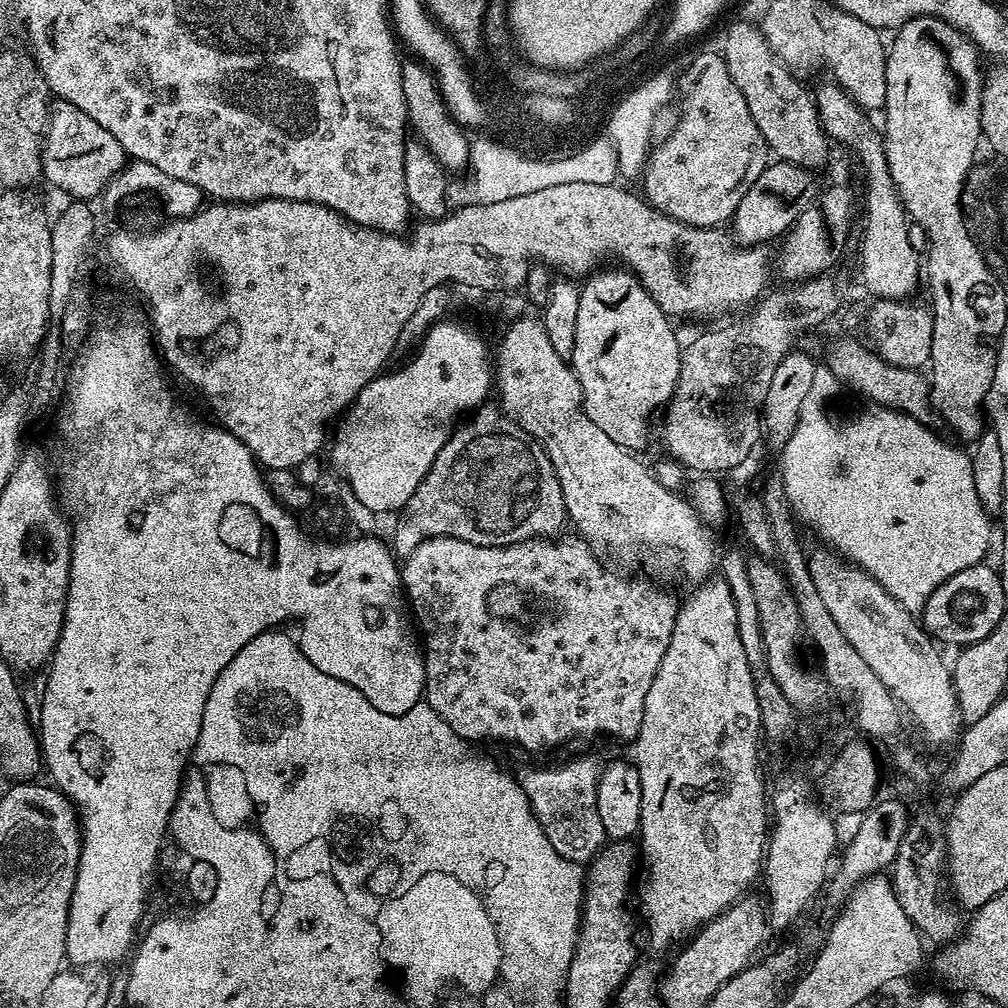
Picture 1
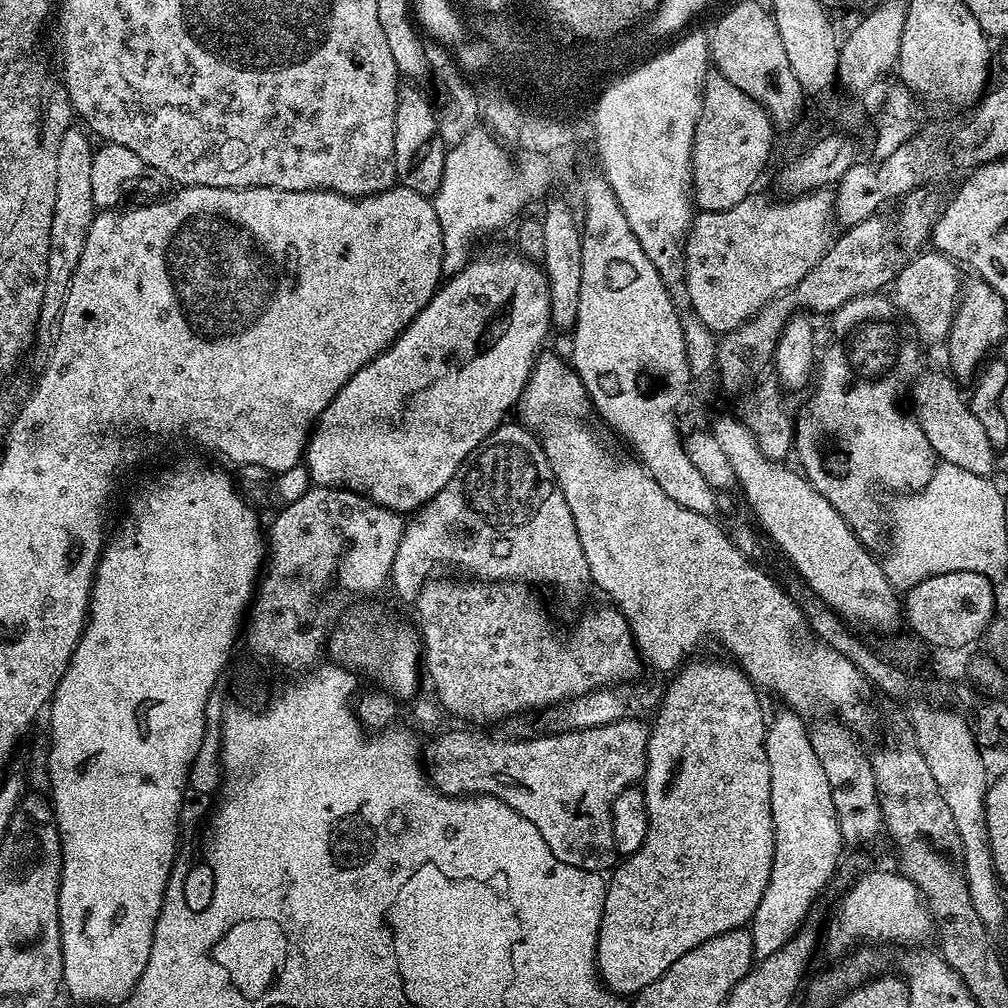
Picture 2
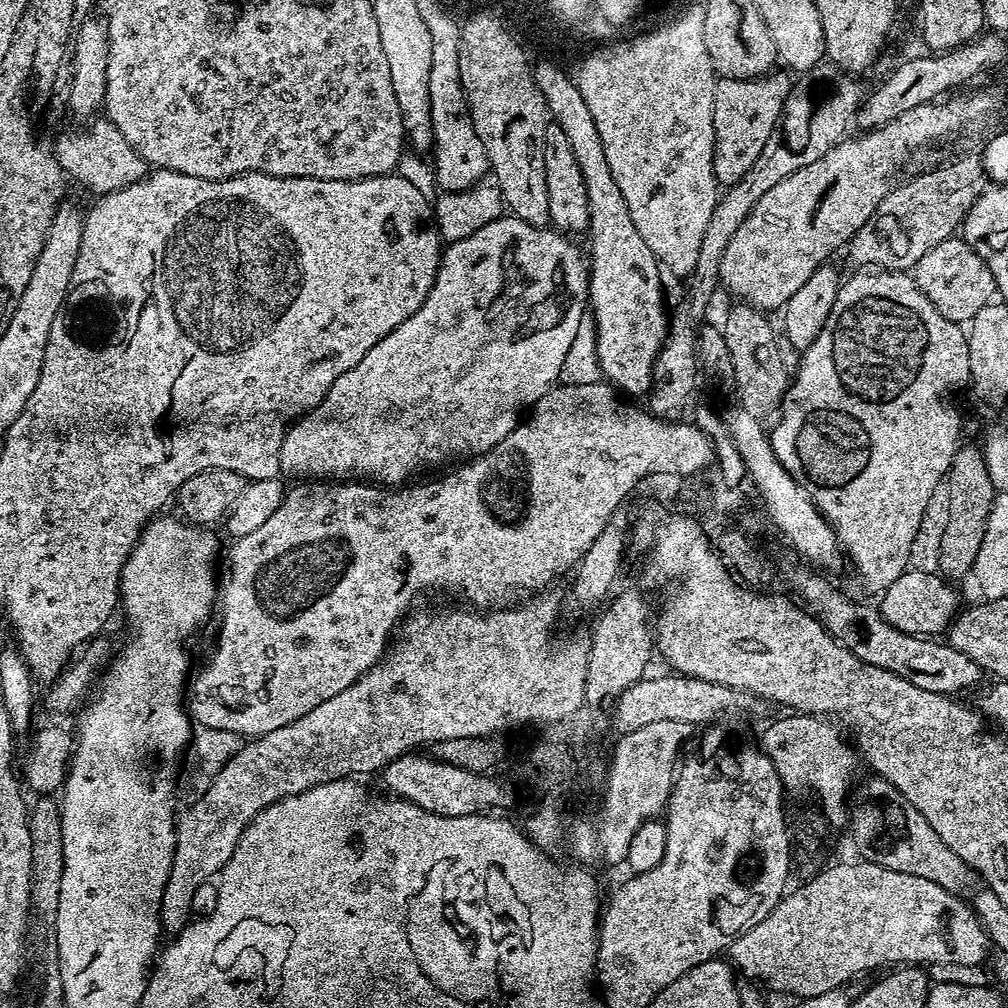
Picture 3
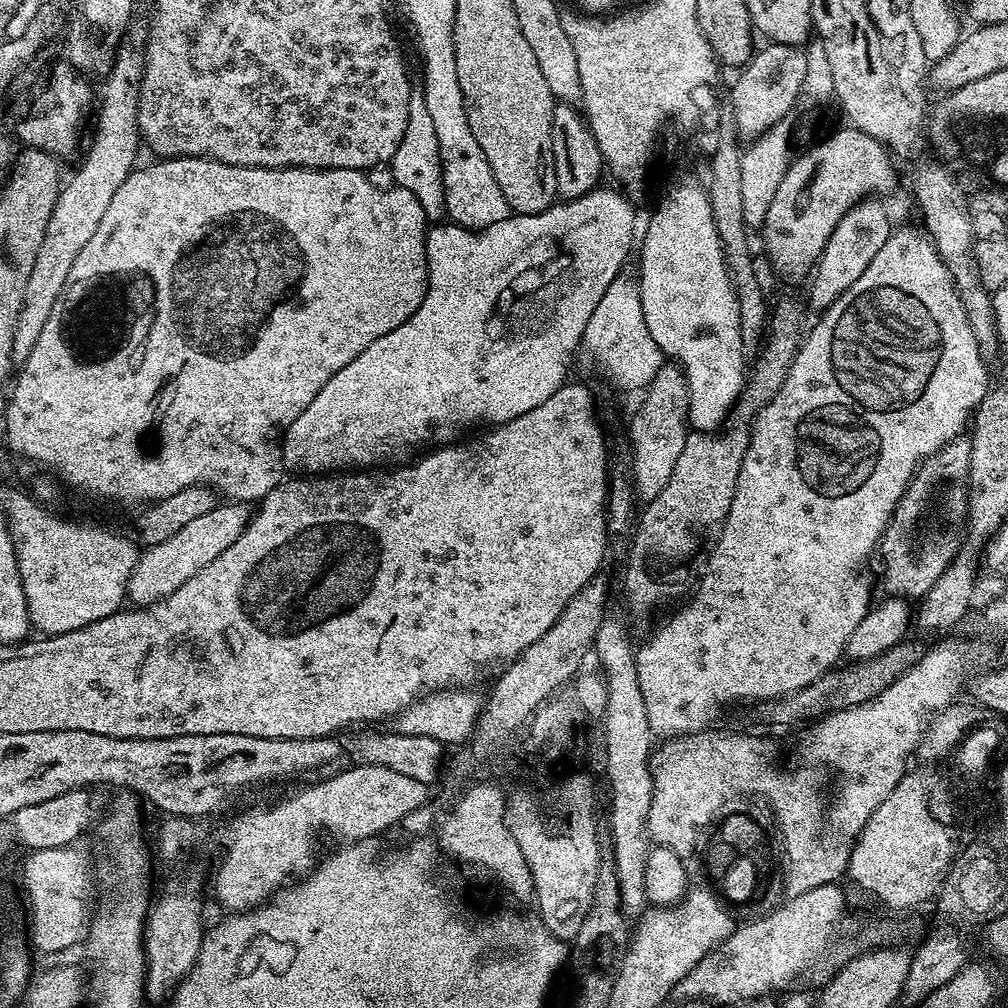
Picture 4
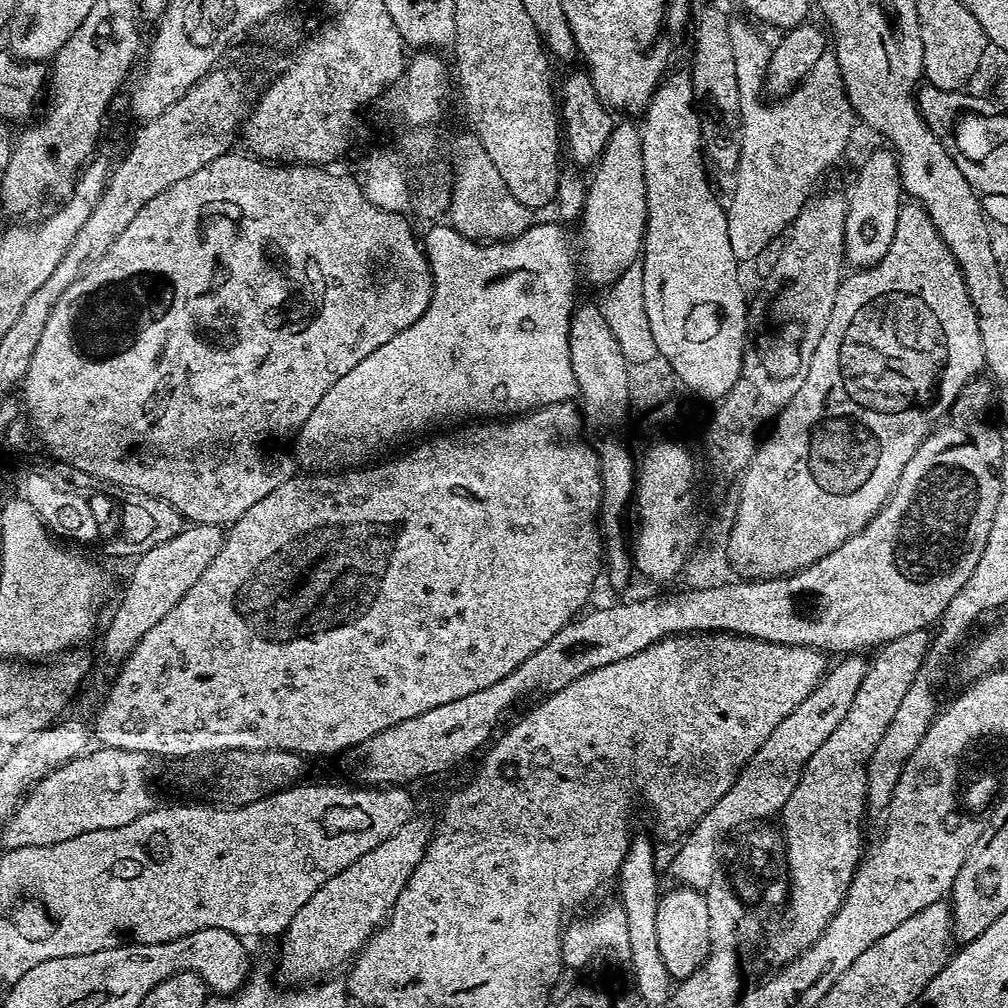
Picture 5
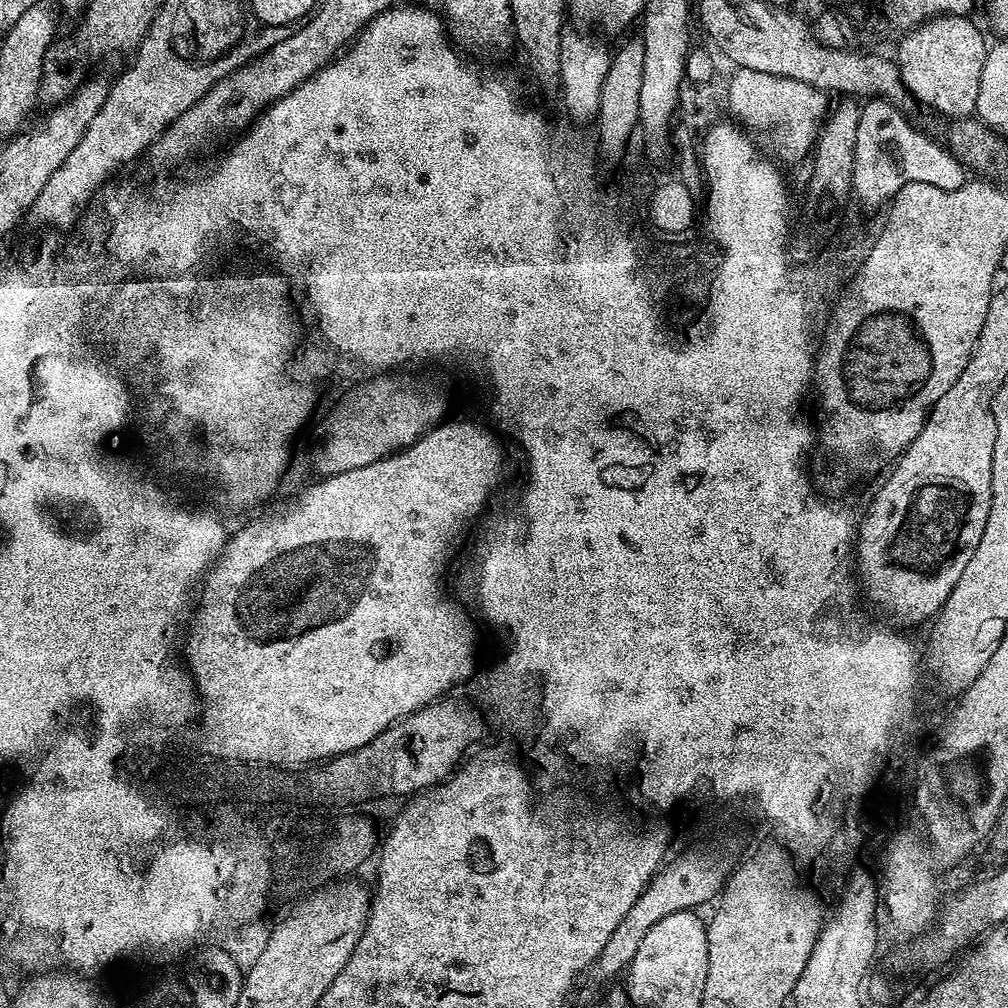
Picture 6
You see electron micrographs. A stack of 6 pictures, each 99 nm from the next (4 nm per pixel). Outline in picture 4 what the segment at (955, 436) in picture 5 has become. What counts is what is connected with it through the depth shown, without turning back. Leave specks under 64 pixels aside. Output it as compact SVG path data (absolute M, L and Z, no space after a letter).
M957 438L927 457L916 469L916 475L893 510L892 521L884 529L878 545L878 556L884 559L885 593L893 597L924 597L960 551L968 514L968 463L971 457L969 441Z

